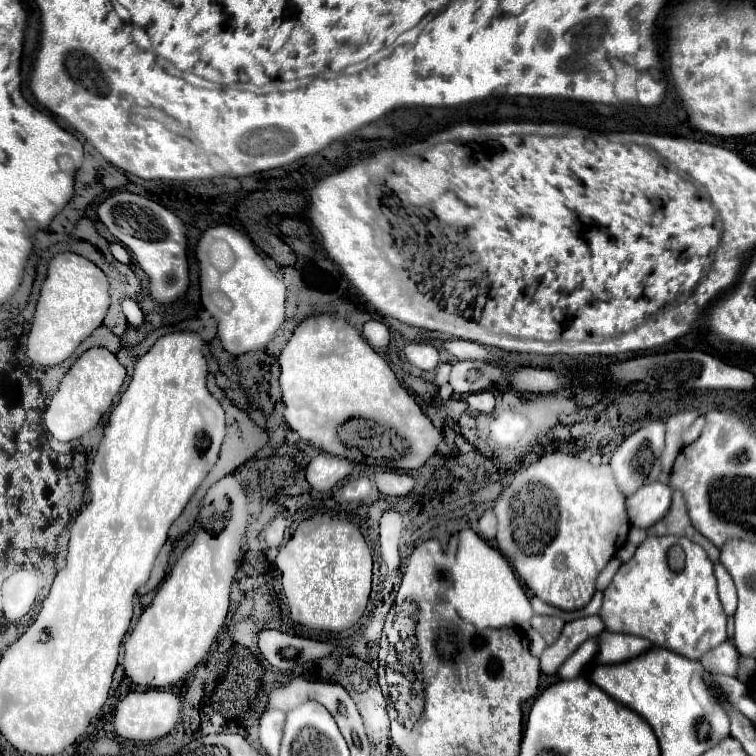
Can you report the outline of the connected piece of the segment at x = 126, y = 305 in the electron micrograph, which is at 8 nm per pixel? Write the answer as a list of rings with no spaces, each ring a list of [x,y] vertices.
[[[124,298],[121,306],[130,325],[134,325],[134,327],[142,325],[142,311],[136,301],[133,301],[130,298]]]

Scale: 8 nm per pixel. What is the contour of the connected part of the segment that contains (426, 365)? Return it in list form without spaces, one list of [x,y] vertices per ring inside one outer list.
[[[408,343],[404,347],[404,355],[412,365],[424,371],[432,371],[438,367],[438,351],[428,343]]]

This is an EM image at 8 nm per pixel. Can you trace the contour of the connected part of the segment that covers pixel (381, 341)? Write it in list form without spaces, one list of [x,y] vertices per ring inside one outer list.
[[[380,321],[364,323],[362,337],[366,339],[366,343],[370,343],[370,347],[386,347],[388,341],[390,341],[388,327],[384,323],[380,323]]]

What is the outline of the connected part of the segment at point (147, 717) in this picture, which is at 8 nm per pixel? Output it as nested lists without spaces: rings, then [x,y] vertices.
[[[152,689],[152,691],[144,691],[144,693],[128,693],[116,707],[114,727],[116,727],[116,733],[124,739],[132,739],[132,741],[158,739],[158,737],[168,735],[174,729],[174,725],[180,717],[180,709],[182,709],[180,697],[176,697],[174,693],[168,693],[168,691]]]

